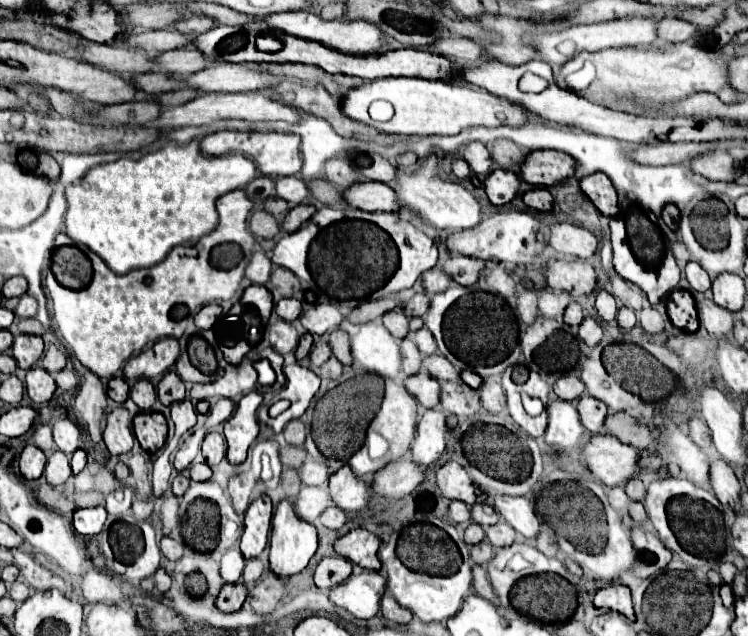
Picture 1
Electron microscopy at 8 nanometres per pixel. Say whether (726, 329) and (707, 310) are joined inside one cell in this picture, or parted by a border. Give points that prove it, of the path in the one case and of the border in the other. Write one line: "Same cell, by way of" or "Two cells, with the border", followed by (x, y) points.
Same cell, by way of (716, 323)

